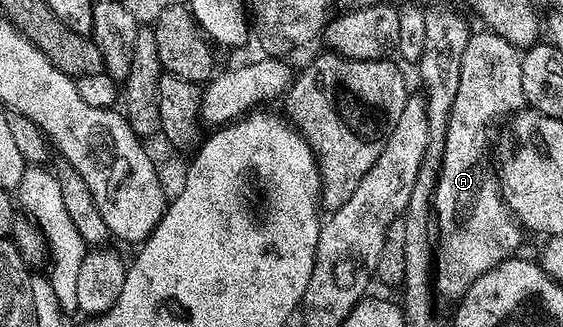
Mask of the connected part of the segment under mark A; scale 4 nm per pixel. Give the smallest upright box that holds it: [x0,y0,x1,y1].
[432,31,525,303]

